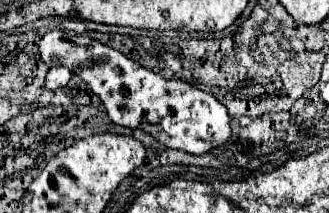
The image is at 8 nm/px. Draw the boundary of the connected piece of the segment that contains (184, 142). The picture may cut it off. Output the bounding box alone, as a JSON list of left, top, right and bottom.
[38,30,230,154]

